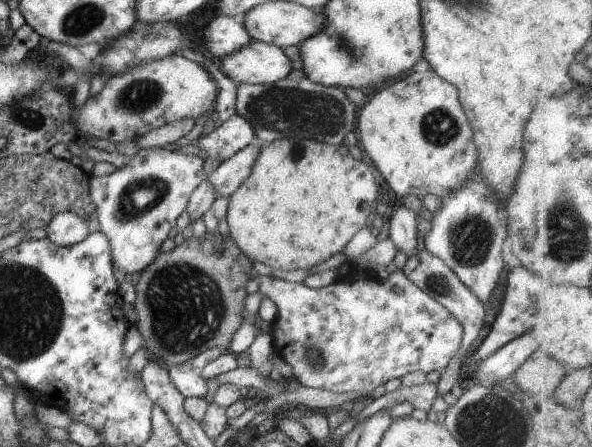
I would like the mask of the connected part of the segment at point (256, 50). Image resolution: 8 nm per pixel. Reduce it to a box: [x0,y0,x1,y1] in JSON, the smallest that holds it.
[220,39,292,85]

